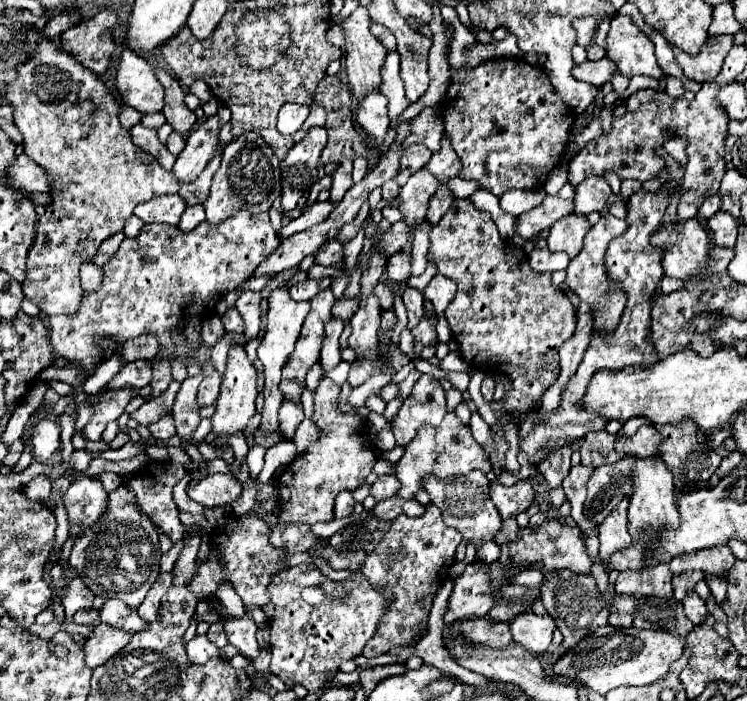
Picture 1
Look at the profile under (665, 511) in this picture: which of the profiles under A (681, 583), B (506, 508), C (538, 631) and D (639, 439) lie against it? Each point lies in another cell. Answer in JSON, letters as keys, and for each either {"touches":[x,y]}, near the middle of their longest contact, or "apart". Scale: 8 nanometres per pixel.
{"A":"apart","B":"apart","C":"apart","D":{"touches":[646,457]}}

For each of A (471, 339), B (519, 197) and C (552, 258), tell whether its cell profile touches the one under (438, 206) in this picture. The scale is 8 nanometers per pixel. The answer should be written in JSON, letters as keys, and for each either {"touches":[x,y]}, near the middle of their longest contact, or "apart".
{"A":{"touches":[444,212]},"B":"apart","C":"apart"}

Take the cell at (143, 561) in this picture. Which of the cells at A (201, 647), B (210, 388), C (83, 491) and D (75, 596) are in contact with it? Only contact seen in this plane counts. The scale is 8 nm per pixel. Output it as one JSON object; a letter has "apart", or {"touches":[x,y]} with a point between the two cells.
{"A":"apart","B":"apart","C":{"touches":[96,520]},"D":{"touches":[87,585]}}

